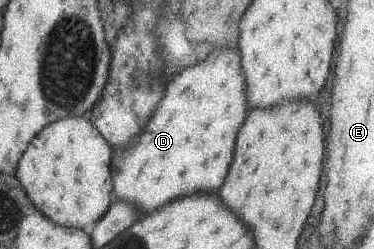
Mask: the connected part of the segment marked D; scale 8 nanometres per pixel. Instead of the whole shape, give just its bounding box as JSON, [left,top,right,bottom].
[111,50,245,212]

